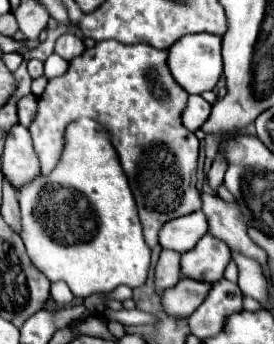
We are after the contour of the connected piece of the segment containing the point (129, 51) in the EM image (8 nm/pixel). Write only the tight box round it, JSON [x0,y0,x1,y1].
[30,40,202,248]

